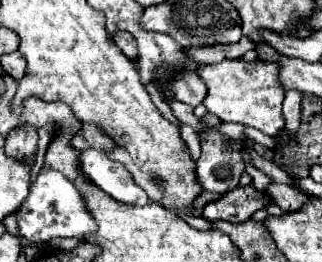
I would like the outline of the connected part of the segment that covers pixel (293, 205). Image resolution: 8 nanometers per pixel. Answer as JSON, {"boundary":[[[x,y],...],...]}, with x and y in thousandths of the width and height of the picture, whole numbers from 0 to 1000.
{"boundary":[[[845,698],[832,721],[820,721],[820,737],[839,752],[839,767],[851,767],[876,805],[919,805],[950,744],[901,706],[863,706],[863,698]]]}

